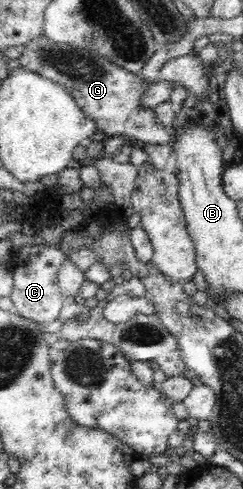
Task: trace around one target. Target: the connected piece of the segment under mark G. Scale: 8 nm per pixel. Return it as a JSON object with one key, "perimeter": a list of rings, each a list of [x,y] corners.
{"perimeter":[[[43,34],[23,48],[19,68],[64,86],[78,107],[98,124],[98,130],[106,139],[123,136],[141,145],[171,143],[172,132],[158,122],[156,108],[140,108],[140,97],[151,85],[137,73],[131,73],[92,51],[52,42]]]}

